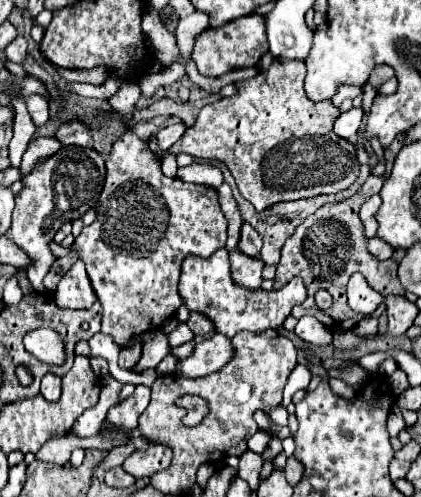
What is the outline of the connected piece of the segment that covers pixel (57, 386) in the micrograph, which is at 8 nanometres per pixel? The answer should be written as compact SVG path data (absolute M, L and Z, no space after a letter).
M45 374L41 380L41 394L45 400L55 402L61 396L61 378L55 374Z

